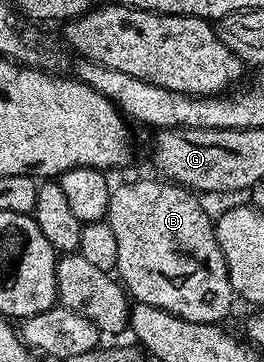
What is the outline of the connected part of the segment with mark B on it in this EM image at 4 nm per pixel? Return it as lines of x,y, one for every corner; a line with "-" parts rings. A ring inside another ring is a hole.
155,180
156,182
124,182
119,187
113,189
110,196
110,204
108,205
108,217
106,221
110,224
110,228
114,228
114,236
118,239
118,264
115,273
118,275
119,281
125,290
136,302
141,302
147,306
154,308
162,308
168,314
178,316
182,320
190,320
191,322
207,322
209,324
223,323
223,318
232,310
232,301
234,295
232,293
232,285
228,279
228,269
226,268
226,260
222,256
222,248
216,239
216,227
214,225
213,215
208,215
204,211
204,206
199,202
201,199
197,197
193,191
177,186
175,182
167,180

